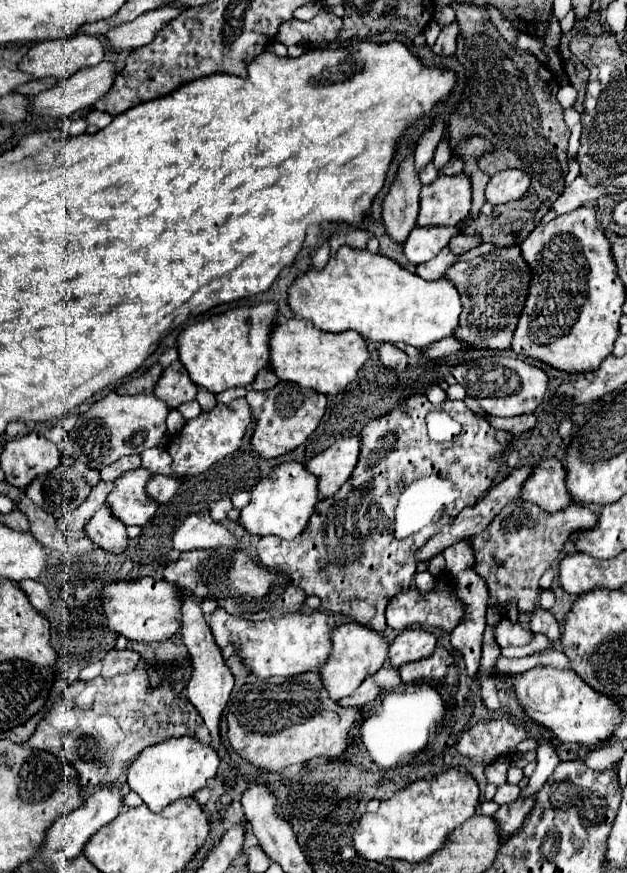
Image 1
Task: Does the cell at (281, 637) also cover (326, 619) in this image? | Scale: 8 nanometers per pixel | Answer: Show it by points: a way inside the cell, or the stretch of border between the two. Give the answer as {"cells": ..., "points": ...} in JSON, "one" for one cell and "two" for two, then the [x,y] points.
{"cells":"one","points":[[285,632],[304,632]]}

